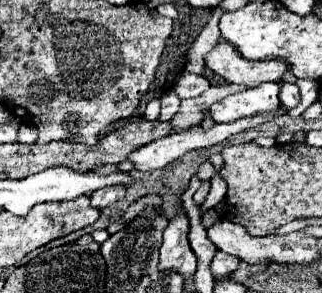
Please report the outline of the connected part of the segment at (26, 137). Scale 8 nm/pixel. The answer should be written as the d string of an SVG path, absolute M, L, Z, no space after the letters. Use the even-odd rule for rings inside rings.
M33 125L19 127L19 137L17 137L19 143L35 143L35 139L37 139L37 129Z

